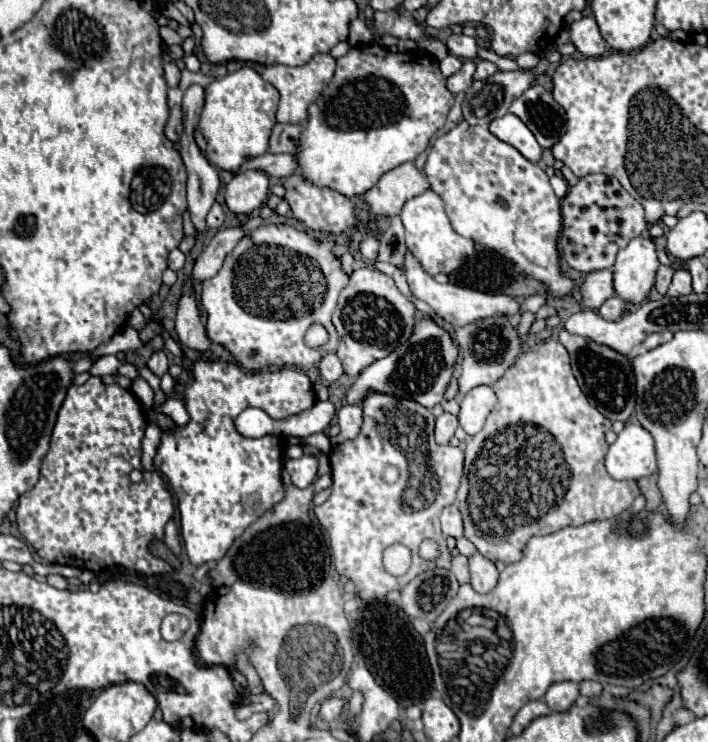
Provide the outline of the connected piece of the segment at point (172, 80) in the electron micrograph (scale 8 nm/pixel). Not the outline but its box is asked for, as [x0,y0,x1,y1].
[163,62,181,86]

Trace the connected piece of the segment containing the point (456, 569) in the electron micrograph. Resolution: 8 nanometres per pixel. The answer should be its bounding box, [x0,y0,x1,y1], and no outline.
[451,554,469,584]

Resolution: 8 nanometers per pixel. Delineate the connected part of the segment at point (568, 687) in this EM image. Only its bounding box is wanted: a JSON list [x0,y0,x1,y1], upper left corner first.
[543,682,579,712]

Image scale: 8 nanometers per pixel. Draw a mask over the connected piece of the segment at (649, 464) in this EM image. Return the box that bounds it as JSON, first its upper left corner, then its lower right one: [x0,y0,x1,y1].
[605,424,657,480]

